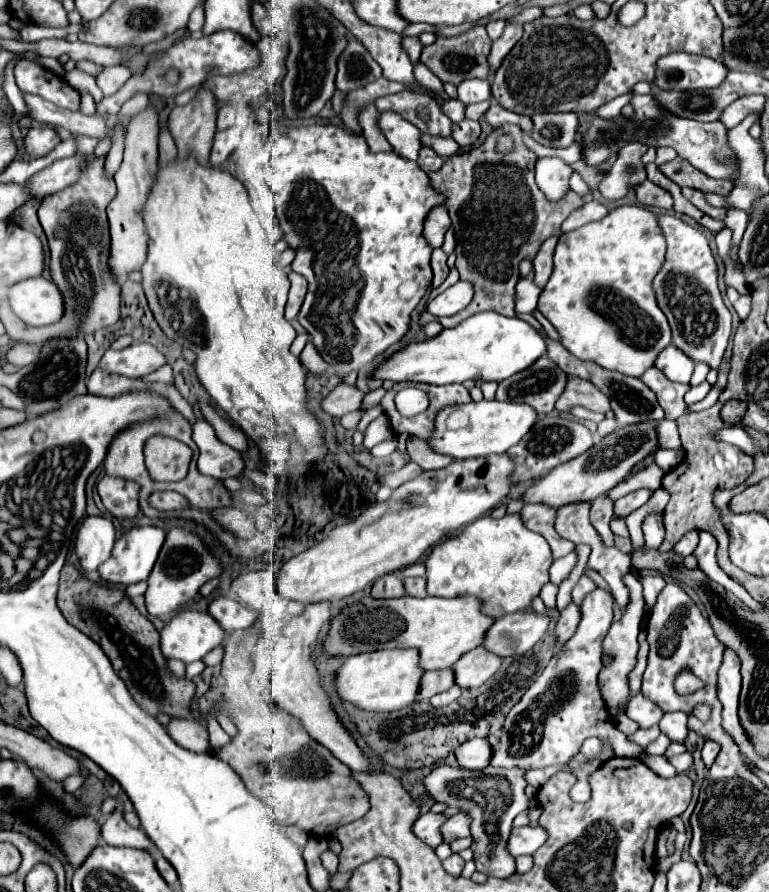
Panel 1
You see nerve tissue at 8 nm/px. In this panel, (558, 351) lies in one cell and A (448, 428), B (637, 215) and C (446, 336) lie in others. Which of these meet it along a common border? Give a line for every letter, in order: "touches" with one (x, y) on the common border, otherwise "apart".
A: apart
B: touches (595, 362)
C: touches (545, 345)

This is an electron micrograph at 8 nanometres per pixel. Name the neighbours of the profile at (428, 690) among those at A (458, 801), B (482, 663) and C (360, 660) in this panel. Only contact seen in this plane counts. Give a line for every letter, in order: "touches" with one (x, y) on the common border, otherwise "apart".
A: apart
B: touches (454, 675)
C: touches (420, 685)

